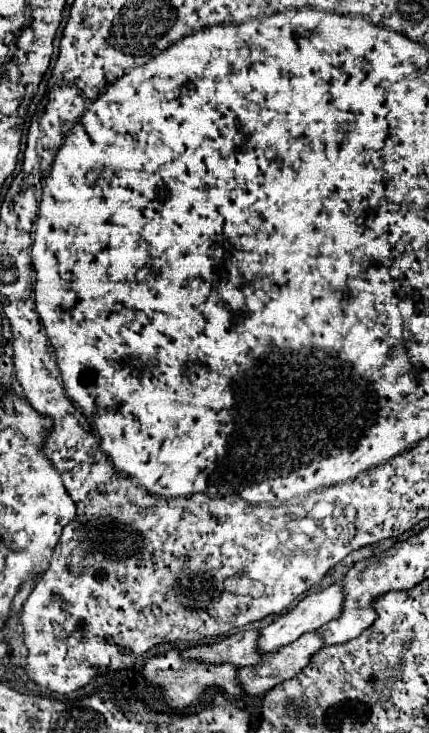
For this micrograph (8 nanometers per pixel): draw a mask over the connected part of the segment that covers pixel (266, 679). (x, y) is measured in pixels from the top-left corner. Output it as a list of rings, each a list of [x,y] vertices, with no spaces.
[[[306,632],[290,646],[282,646],[276,652],[268,654],[264,662],[250,668],[240,668],[238,684],[248,696],[264,694],[276,684],[294,678],[308,664],[310,656],[322,646],[324,644],[318,642],[318,636],[314,636],[314,632]]]

